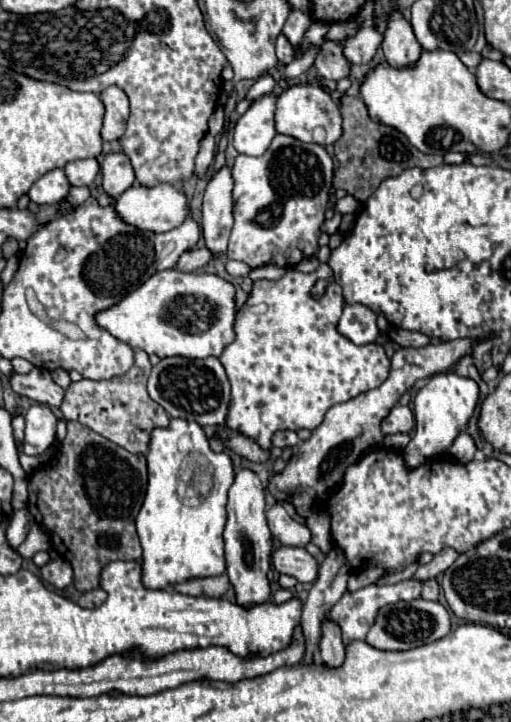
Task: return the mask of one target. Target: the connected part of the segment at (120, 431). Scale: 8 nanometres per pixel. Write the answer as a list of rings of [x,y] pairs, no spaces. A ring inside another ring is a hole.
[[[135,350],[135,364],[123,376],[111,380],[81,380],[73,382],[65,390],[65,398],[61,404],[61,412],[67,420],[81,422],[89,426],[93,432],[109,438],[111,442],[123,446],[133,454],[147,454],[149,434],[155,426],[167,426],[169,418],[157,402],[153,402],[147,394],[147,378],[149,378],[149,358],[143,350]],[[95,390],[105,390],[101,398],[95,400]]]

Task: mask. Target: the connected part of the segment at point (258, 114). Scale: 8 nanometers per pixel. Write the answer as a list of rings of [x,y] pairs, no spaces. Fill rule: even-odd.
[[[267,94],[251,104],[251,108],[239,118],[237,126],[233,128],[233,146],[239,154],[247,156],[261,156],[269,142],[275,138],[275,102],[277,94]]]

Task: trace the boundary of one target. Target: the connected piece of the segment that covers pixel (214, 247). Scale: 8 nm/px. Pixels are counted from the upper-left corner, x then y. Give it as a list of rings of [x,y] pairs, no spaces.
[[[223,166],[217,172],[213,172],[203,196],[203,238],[207,248],[217,256],[225,254],[231,228],[233,228],[233,176],[231,166]]]

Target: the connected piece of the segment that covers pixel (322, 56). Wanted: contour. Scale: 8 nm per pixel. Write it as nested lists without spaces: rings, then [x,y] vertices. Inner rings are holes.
[[[325,40],[319,46],[313,66],[321,78],[335,80],[335,82],[349,74],[349,62],[343,58],[341,46],[335,40]]]

